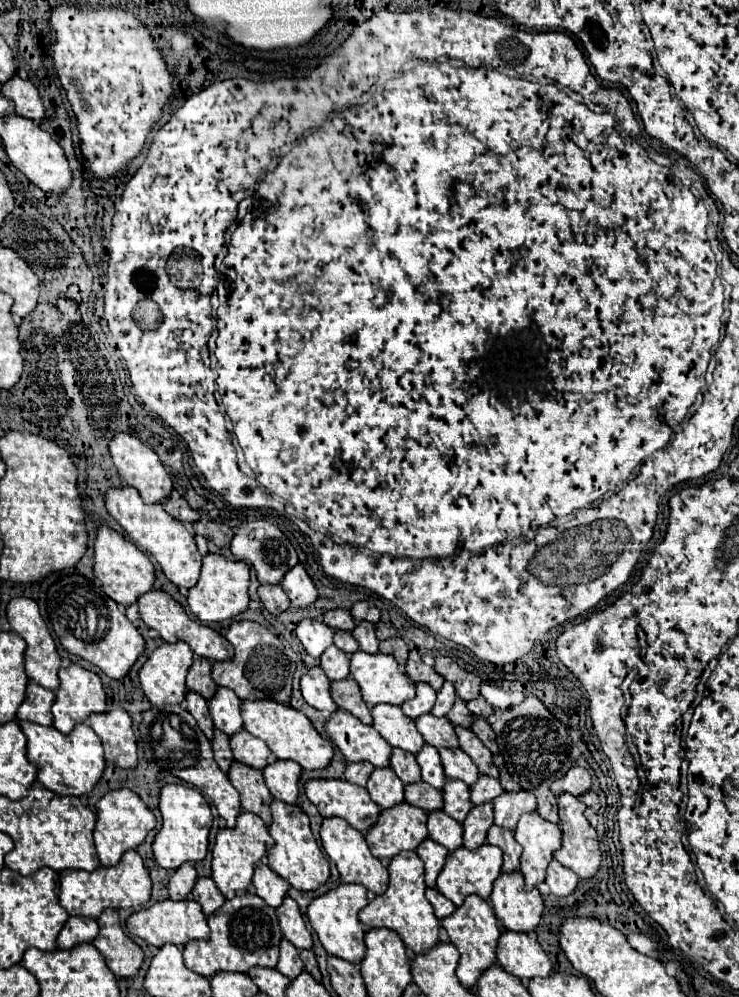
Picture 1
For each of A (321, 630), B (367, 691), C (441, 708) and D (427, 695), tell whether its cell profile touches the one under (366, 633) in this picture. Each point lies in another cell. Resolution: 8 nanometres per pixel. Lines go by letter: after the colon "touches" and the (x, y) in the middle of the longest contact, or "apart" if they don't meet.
A: apart
B: touches (368, 652)
C: apart
D: apart

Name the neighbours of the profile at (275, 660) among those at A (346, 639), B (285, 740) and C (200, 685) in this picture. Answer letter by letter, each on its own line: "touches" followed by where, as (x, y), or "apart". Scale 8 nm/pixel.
A: apart
B: touches (265, 699)
C: touches (211, 676)

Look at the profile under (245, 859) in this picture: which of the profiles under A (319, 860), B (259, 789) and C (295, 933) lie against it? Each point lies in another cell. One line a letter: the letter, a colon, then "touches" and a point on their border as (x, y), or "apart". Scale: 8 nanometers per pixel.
A: touches (272, 841)
B: touches (257, 815)
C: apart

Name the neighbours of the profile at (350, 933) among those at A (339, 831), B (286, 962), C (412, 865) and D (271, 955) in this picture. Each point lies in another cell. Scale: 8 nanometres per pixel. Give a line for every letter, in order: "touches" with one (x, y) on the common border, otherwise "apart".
A: touches (355, 882)
B: apart
C: touches (359, 912)
D: apart

